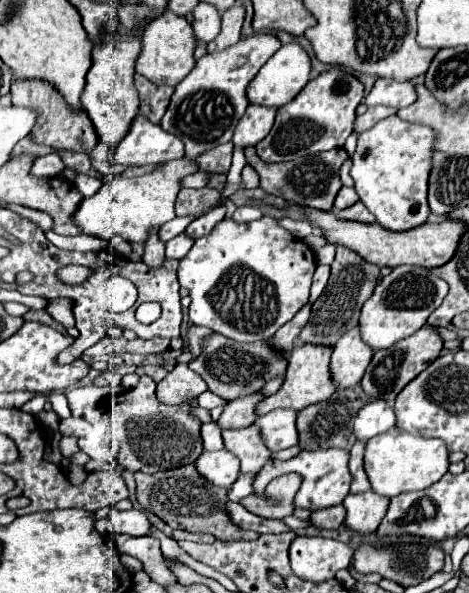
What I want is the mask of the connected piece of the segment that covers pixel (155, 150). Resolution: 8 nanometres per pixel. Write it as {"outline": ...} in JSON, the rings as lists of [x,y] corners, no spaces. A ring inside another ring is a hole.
{"outline":[[[142,112],[136,114],[128,134],[118,142],[116,156],[108,156],[108,162],[130,164],[130,166],[146,166],[146,164],[162,164],[184,156],[182,142],[162,130],[162,126],[152,124]]]}

